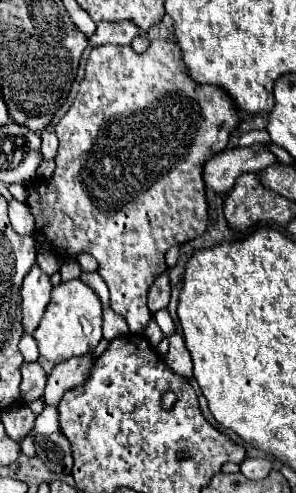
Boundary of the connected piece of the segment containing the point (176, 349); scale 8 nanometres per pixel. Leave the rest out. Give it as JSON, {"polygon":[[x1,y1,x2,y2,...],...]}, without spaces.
{"polygon":[[171,333,169,335,169,355,165,357,165,361,175,373,179,373,179,375,183,375,187,379,191,377,193,361,191,361,191,355,189,355,185,343,183,343,181,333]]}

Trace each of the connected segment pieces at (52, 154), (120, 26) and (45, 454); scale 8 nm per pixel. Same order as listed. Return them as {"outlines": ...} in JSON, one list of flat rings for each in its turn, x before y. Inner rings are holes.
{"outlines":[[[43,133,43,159,55,159,57,157,57,137,55,133]],[[101,21,97,25,97,33,89,39,91,45,103,45,103,43,117,43,117,45,129,45,133,37,137,37,141,29,133,21,117,21,117,23,107,23]],[[61,431,51,435,37,435,35,449,41,461,57,475,69,475,73,469,73,455,67,437]]]}

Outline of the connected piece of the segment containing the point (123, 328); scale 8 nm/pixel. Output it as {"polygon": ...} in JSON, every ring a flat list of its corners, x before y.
{"polygon":[[109,305,103,307,103,337,107,341,113,341,121,335,129,333,129,325,125,319,121,319,113,309,109,309]]}

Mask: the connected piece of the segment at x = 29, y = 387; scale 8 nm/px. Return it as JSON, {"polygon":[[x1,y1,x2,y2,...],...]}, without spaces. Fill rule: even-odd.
{"polygon":[[23,363,21,365,21,373,23,373,23,381,21,381,21,401,25,405,31,405,33,401,41,399,45,393,45,383,47,383,47,375,41,369,39,363]]}

